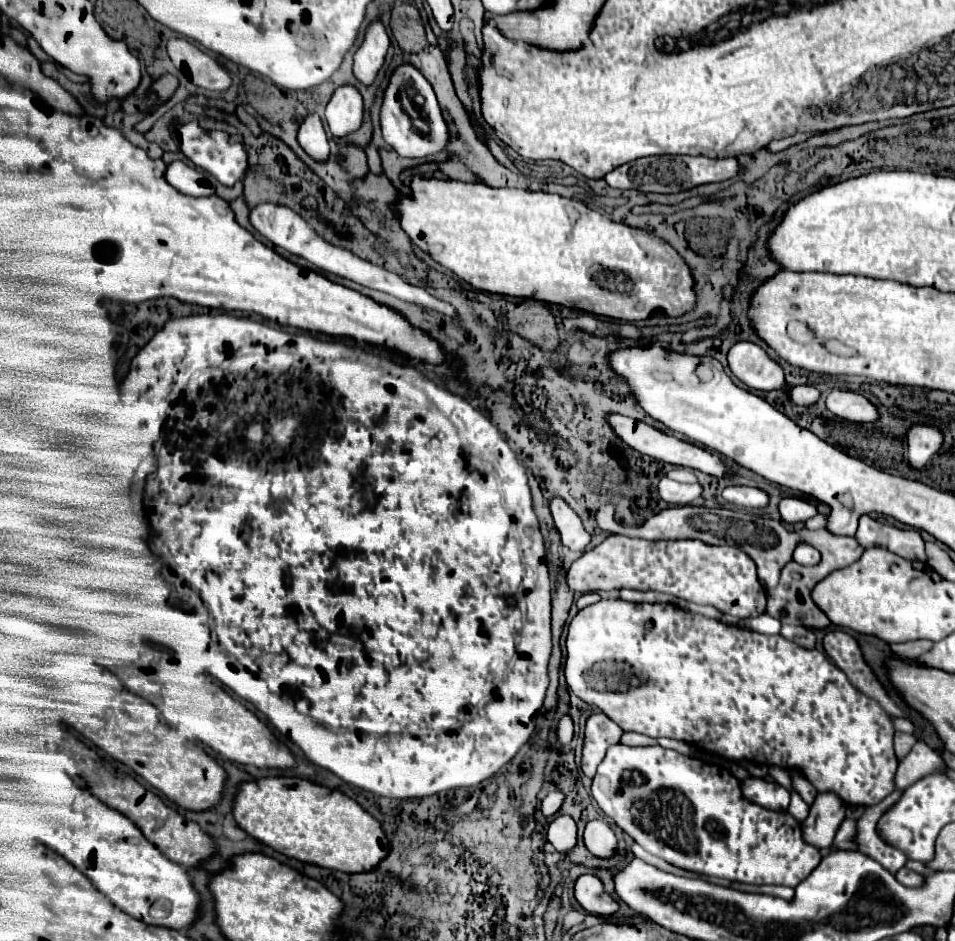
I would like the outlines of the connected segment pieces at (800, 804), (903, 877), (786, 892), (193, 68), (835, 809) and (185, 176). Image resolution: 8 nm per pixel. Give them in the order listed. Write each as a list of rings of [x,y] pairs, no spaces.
[[[792,791],[792,801],[790,801],[790,811],[788,811],[796,821],[804,821],[806,819],[806,803],[802,801],[802,797]]]
[[[906,867],[898,869],[898,871],[894,873],[894,877],[896,877],[902,885],[906,885],[906,887],[918,887],[918,885],[924,883],[924,877],[922,877],[922,875],[918,875],[918,873],[914,873],[914,871],[906,869]]]
[[[718,879],[716,881],[722,887],[734,887],[740,891],[748,891],[748,893],[764,893],[764,895],[774,895],[780,899],[792,899],[794,897],[794,889],[790,887],[782,887],[782,885],[744,885],[744,883],[730,883],[726,879]]]
[[[170,39],[168,55],[176,69],[180,69],[196,87],[208,91],[226,91],[232,85],[230,75],[210,55],[186,39]]]
[[[818,793],[808,819],[802,823],[804,841],[818,849],[828,849],[844,821],[844,811],[846,805],[840,797],[834,797],[834,793]]]
[[[174,161],[166,169],[166,181],[186,195],[212,195],[214,187],[202,171],[186,165],[184,161]]]

